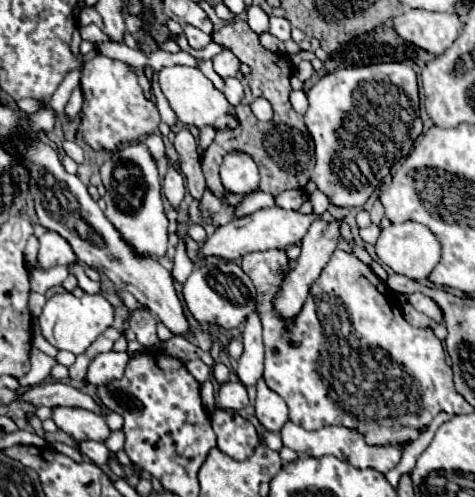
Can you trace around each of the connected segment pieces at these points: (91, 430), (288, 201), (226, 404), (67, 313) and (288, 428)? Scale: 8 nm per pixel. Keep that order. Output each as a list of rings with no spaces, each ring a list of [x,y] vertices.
[[[55,407],[53,421],[57,423],[59,429],[63,429],[67,435],[71,435],[77,441],[87,441],[87,439],[105,441],[111,435],[111,429],[105,423],[105,419],[85,409]]]
[[[291,189],[291,191],[283,191],[277,195],[277,205],[285,207],[285,209],[299,209],[305,201],[305,191],[303,189]]]
[[[227,381],[219,387],[219,393],[217,393],[215,401],[217,401],[219,409],[241,411],[243,407],[247,407],[249,397],[247,397],[247,389],[241,381]]]
[[[61,291],[55,293],[47,305],[43,307],[41,317],[37,319],[43,331],[43,337],[57,349],[65,349],[71,351],[75,355],[85,353],[85,349],[113,323],[113,307],[111,303],[101,297],[101,295],[89,295],[83,293],[81,297],[75,297],[69,291]]]
[[[287,421],[281,429],[281,437],[283,437],[283,445],[301,453],[301,455],[313,455],[313,457],[323,457],[323,455],[333,455],[337,459],[345,459],[347,463],[351,463],[353,467],[365,469],[365,467],[373,467],[381,473],[391,471],[393,467],[399,465],[403,449],[407,447],[407,443],[403,445],[367,445],[363,435],[355,429],[347,429],[347,427],[323,427],[319,431],[307,431],[301,425],[295,425],[291,421]]]

